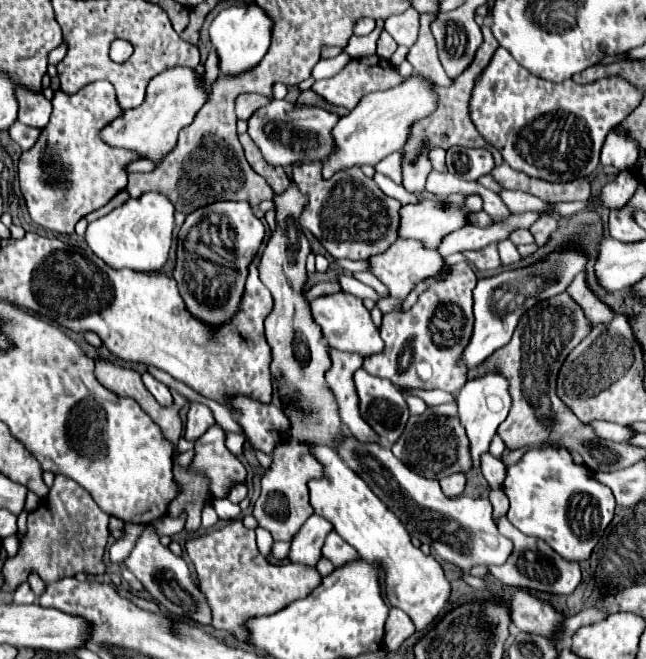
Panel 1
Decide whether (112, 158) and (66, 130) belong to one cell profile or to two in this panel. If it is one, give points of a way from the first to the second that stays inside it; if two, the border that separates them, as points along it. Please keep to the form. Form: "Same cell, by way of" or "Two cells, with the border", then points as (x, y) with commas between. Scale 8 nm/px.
Same cell, by way of (90, 142)

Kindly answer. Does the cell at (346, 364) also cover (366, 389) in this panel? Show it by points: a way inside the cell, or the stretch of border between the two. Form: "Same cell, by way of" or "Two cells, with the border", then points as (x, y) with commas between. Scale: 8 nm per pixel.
Two cells, with the border (362, 368), (356, 370), (353, 375), (353, 383), (355, 384), (355, 391), (358, 397), (359, 413), (362, 414), (369, 427), (379, 436), (379, 441)

